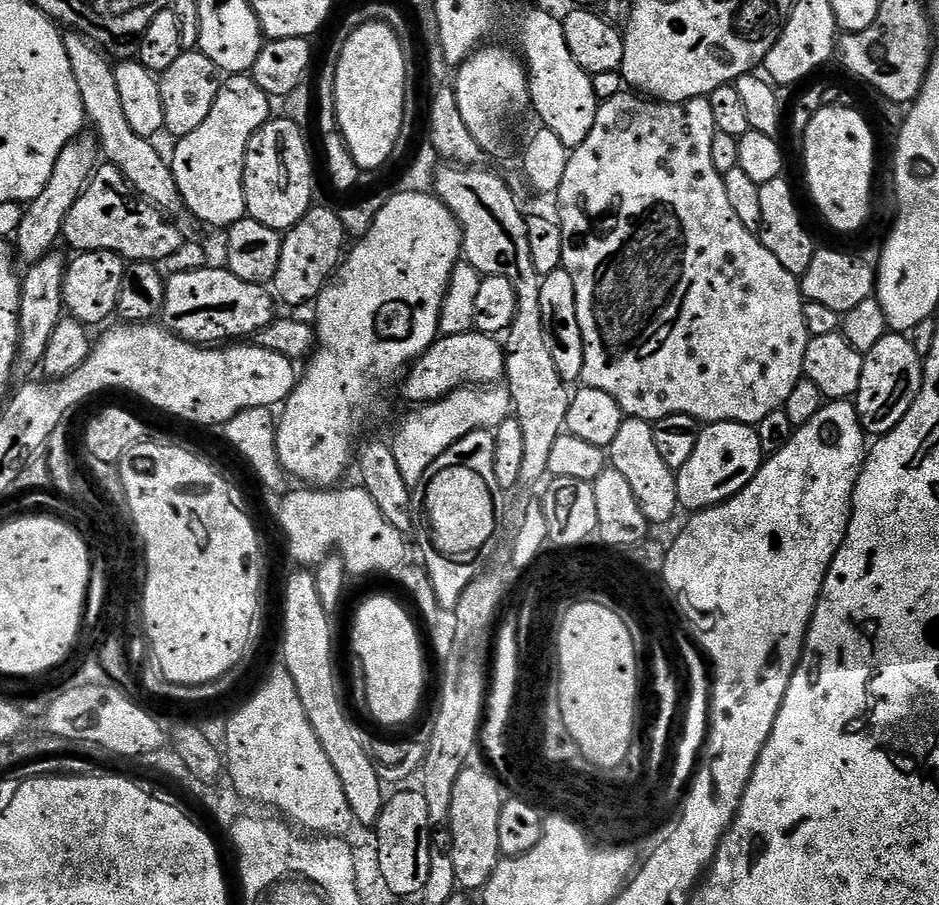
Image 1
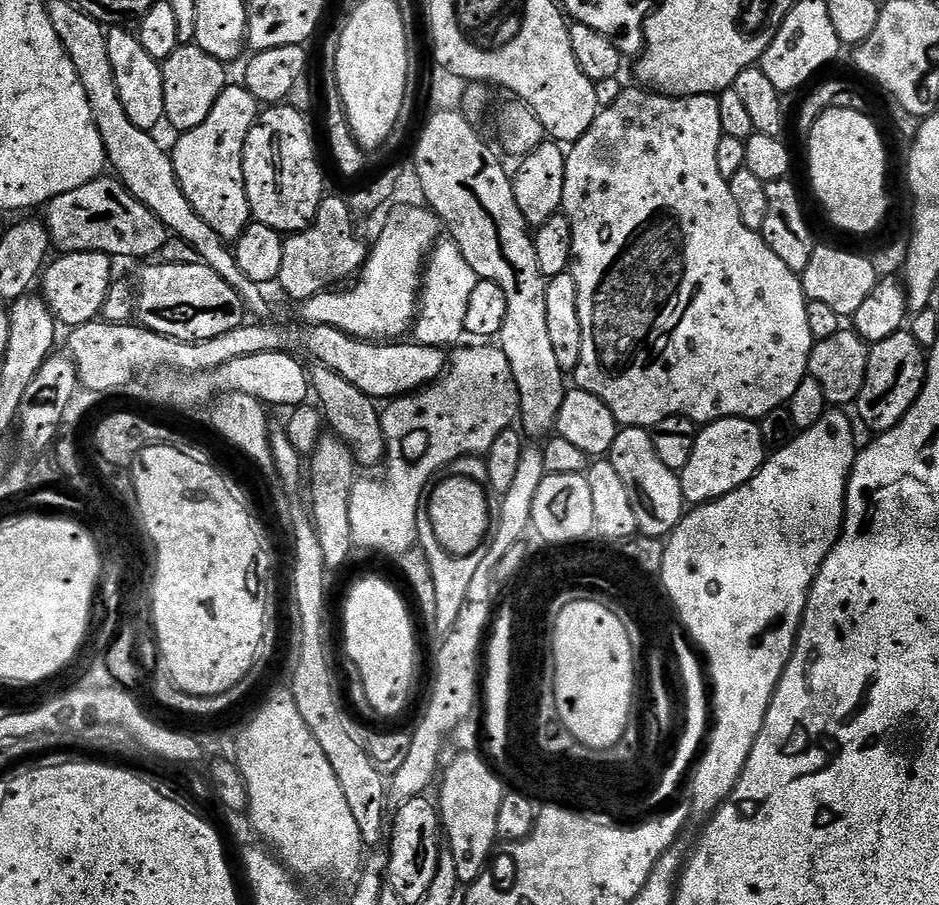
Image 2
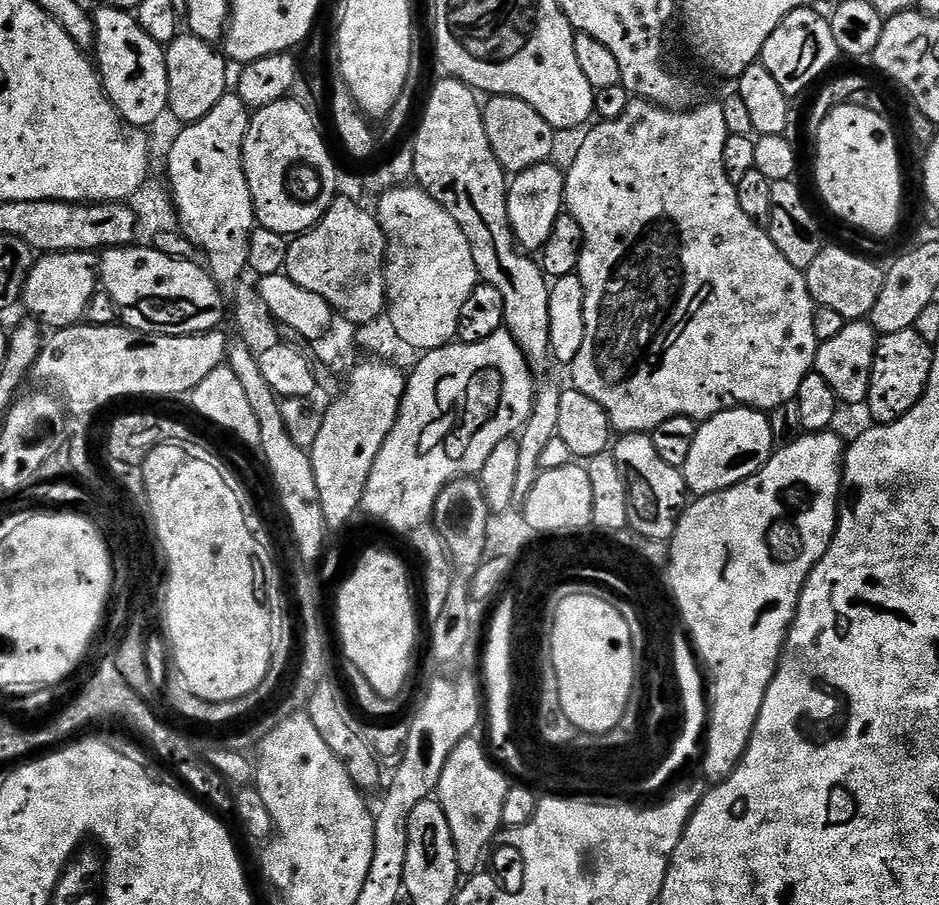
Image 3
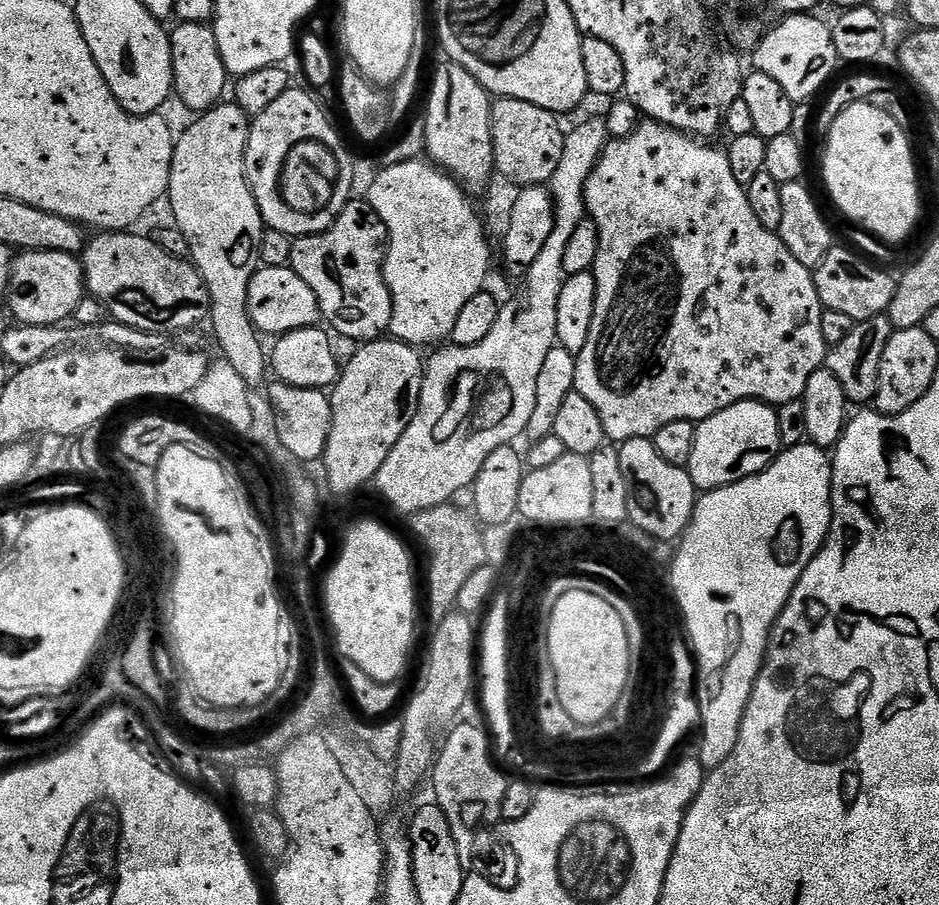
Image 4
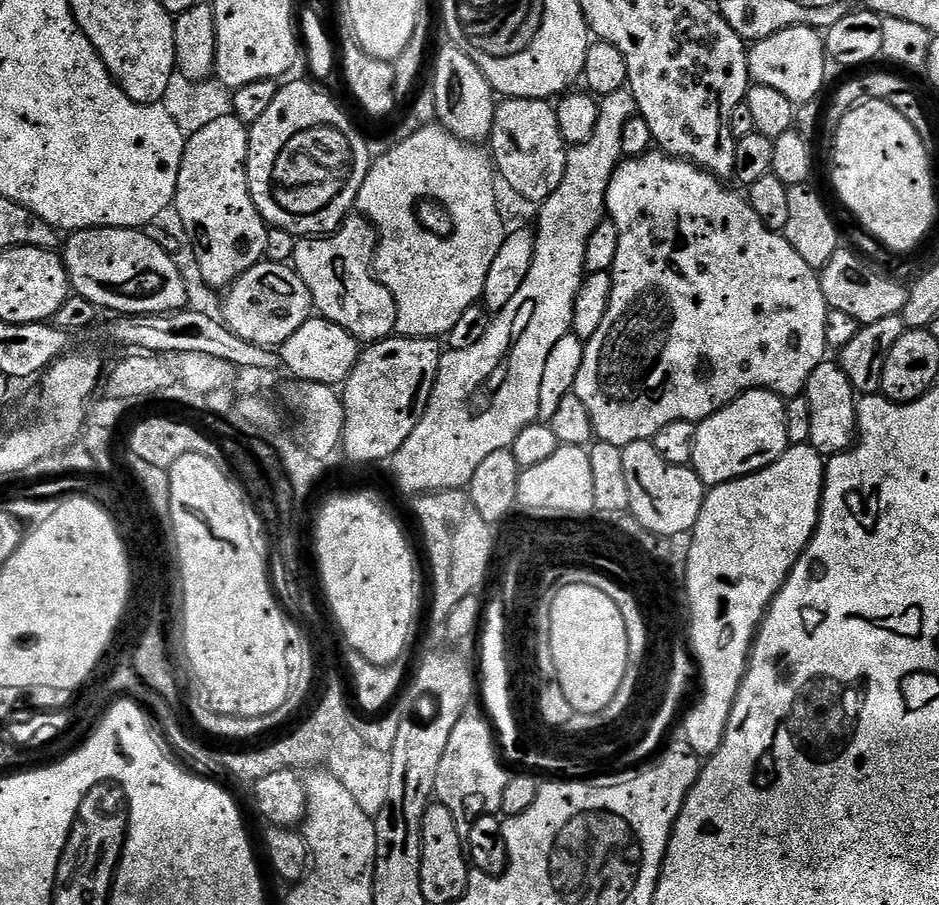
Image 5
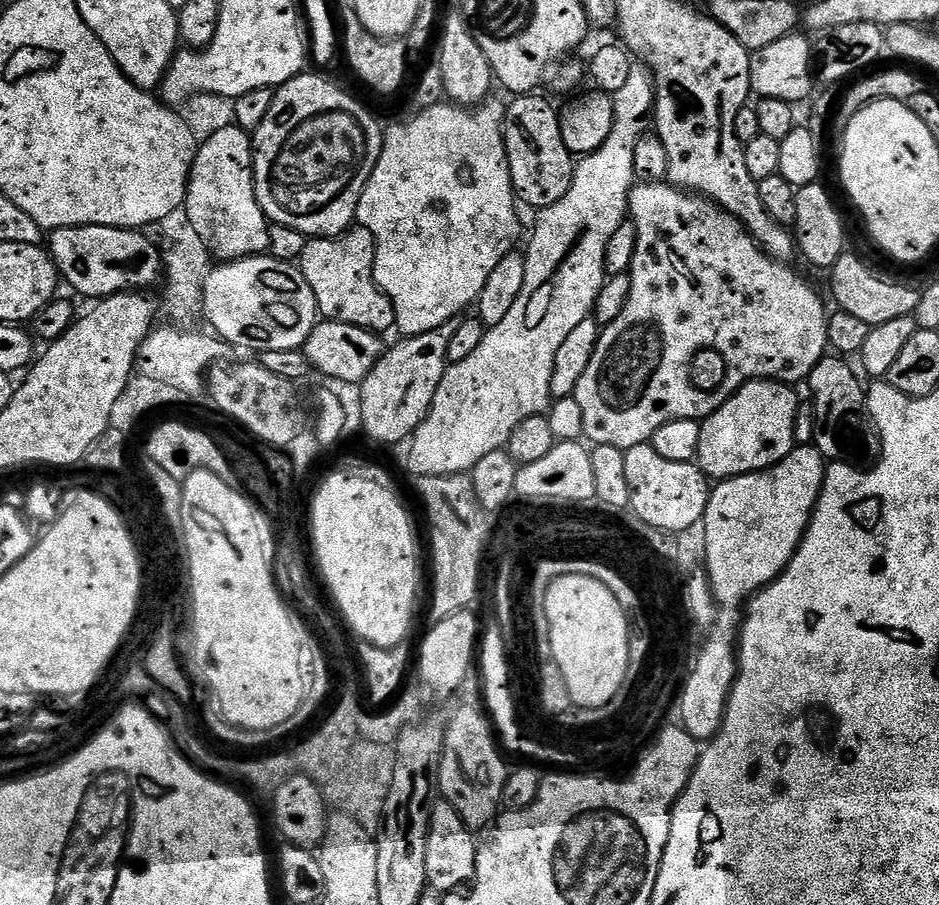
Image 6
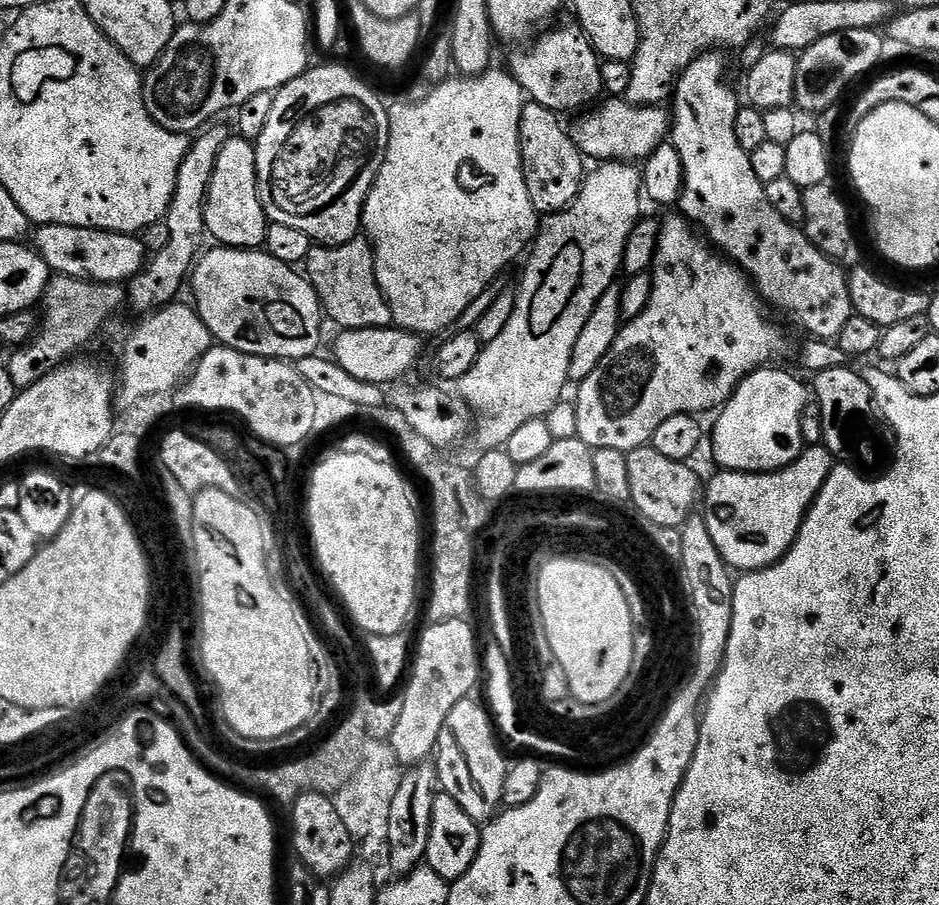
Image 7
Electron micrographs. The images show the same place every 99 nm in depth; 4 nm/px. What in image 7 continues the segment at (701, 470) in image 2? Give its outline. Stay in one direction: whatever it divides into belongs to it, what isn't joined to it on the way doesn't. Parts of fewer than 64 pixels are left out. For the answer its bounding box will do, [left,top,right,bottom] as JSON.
[710,366,810,472]

